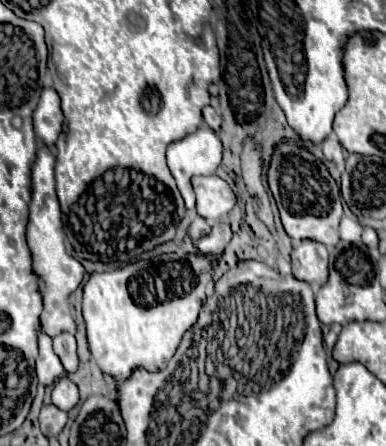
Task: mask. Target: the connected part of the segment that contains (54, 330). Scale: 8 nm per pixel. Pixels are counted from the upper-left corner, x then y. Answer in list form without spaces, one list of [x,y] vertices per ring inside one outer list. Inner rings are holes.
[[[41,146],[37,152],[37,160],[33,166],[33,200],[29,204],[29,224],[27,224],[27,242],[33,252],[33,266],[41,280],[43,292],[43,312],[41,326],[49,336],[57,336],[59,332],[75,332],[75,320],[71,308],[67,304],[67,296],[83,282],[85,268],[65,252],[63,234],[61,234],[61,210],[55,194],[55,154],[49,146]]]

